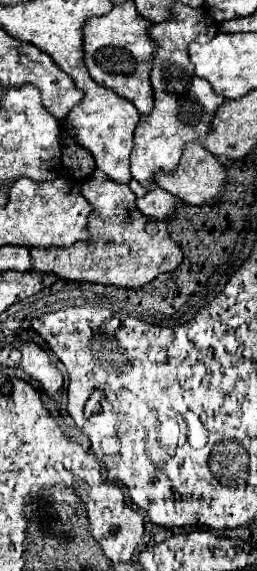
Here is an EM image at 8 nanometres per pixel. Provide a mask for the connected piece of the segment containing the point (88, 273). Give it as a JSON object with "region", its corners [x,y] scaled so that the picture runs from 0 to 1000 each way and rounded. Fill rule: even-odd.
{"region":[[[389,296],[311,322],[315,338],[358,359],[342,380],[342,422],[296,422],[265,436],[117,436],[132,475],[210,478],[233,489],[350,492],[459,503],[553,503],[607,482],[677,475],[708,461],[708,436],[669,422],[646,391],[560,380],[521,359],[521,338],[498,324],[420,313]]]}

